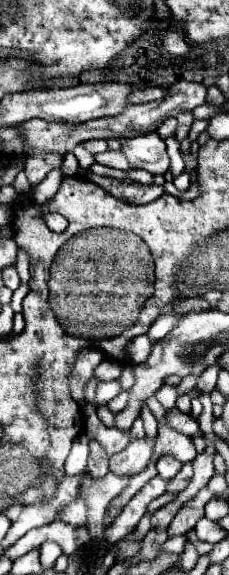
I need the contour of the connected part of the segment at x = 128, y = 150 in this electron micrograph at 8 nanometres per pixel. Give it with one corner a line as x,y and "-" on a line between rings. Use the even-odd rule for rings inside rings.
140,131
136,137
120,139
122,153
132,169
146,169
152,175
164,175
170,167
166,143
158,131

